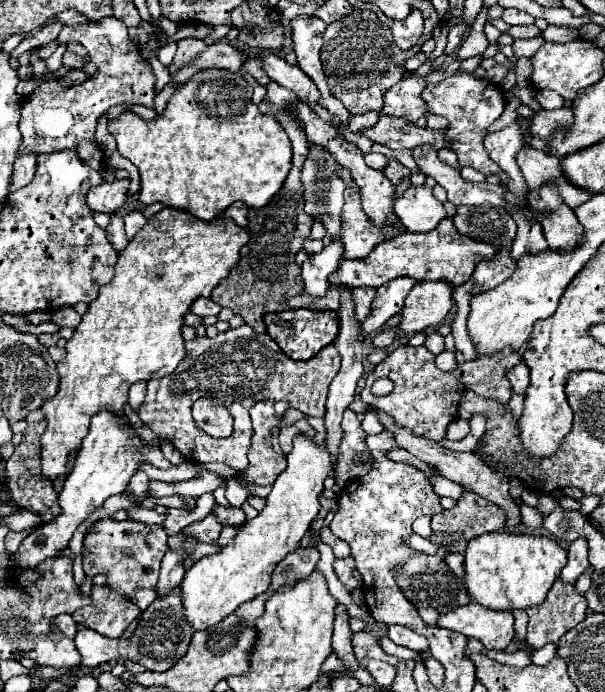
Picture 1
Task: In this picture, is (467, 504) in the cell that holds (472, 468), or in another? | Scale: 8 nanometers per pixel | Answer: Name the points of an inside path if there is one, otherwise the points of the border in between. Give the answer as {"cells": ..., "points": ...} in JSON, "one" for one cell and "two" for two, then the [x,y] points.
{"cells":"two","points":[[469,491],[497,504],[505,513],[505,527]]}

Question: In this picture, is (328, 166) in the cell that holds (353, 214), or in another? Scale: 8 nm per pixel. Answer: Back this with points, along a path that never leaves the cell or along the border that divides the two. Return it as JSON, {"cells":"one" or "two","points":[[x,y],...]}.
{"cells":"two","points":[[342,167],[342,170],[340,171],[340,177],[344,180],[346,186],[342,213],[342,242]]}

